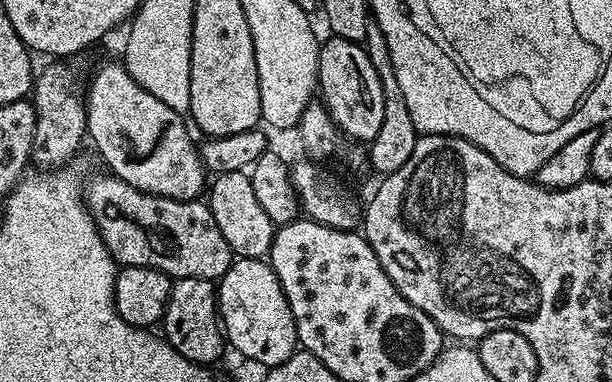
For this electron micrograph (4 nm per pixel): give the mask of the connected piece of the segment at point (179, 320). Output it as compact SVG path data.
M200 277L174 279L166 311L162 314L161 334L166 342L188 361L199 365L214 365L222 355L224 332L218 317L218 292L215 280Z

